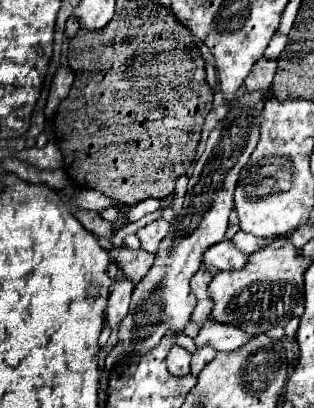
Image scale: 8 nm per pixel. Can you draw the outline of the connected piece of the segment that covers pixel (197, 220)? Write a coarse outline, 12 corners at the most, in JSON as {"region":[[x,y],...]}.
{"region":[[265,89],[237,95],[135,285],[105,369],[183,329],[203,251],[225,239]]}

